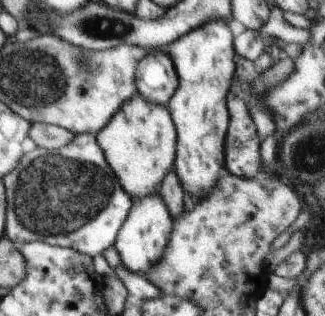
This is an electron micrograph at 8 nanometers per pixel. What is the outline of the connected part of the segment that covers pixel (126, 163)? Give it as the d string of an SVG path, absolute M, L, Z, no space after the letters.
M139 94L115 112L96 139L119 184L133 200L158 194L165 174L174 171L177 132L171 113L165 105L151 104Z

